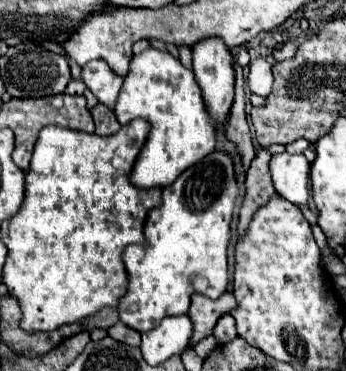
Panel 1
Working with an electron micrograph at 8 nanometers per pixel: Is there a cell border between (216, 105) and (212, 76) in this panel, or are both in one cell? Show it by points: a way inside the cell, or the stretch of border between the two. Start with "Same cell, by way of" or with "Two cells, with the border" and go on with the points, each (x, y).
Same cell, by way of (213, 90)

